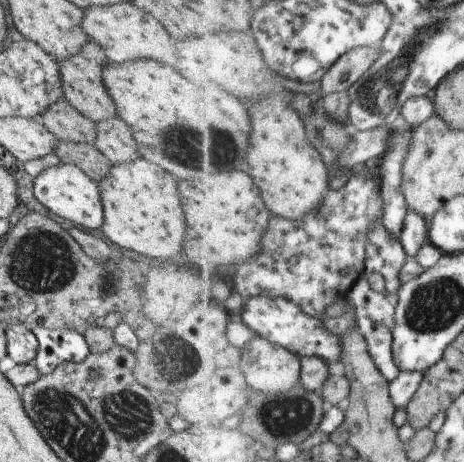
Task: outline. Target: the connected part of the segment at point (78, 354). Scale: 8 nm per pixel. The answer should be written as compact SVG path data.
M37 325L37 328L32 328L30 331L38 342L36 355L31 363L41 375L51 372L61 362L81 362L90 353L84 336L76 330L64 328L48 329Z

